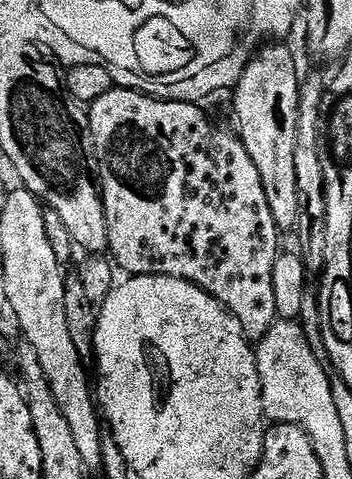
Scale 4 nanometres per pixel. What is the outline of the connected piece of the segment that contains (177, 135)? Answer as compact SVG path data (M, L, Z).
M120 87L107 91L103 99L95 99L95 103L88 106L95 173L99 178L101 198L105 204L107 235L109 236L108 252L113 253L112 260L116 268L126 269L126 274L174 277L190 281L191 284L207 291L241 324L241 332L249 338L250 342L256 343L267 335L267 331L279 319L272 283L272 272L275 271L275 263L279 254L279 248L277 248L279 230L271 215L271 203L267 203L267 191L263 191L263 179L259 179L259 171L255 168L251 155L247 155L247 147L243 147L240 136L232 128L224 129L223 126L209 121L208 115L201 108L202 106L197 103L163 101L160 97L150 97L149 94L139 93L136 89Z

